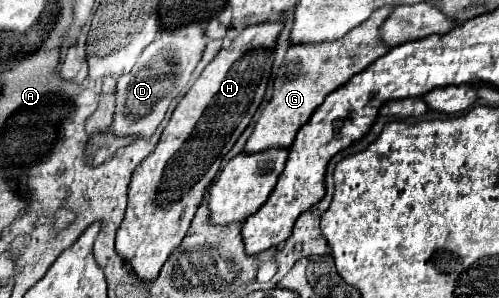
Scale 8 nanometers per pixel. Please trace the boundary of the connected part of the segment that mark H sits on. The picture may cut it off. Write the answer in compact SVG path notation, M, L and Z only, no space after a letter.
M282 21L250 25L228 47L222 47L176 105L154 153L134 169L126 217L116 233L116 251L130 261L140 279L154 281L158 277L164 261L182 243L224 155L250 125L270 81L274 47L282 27Z

